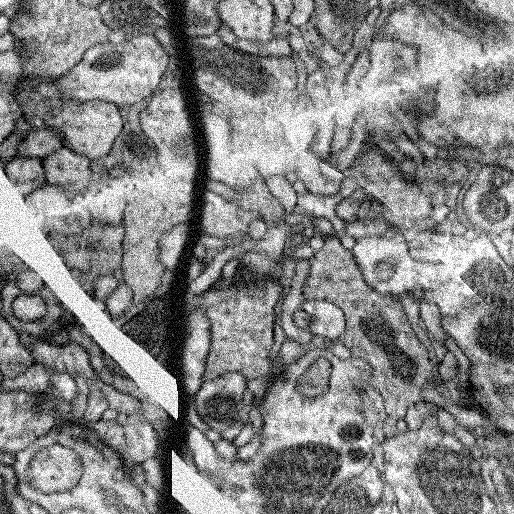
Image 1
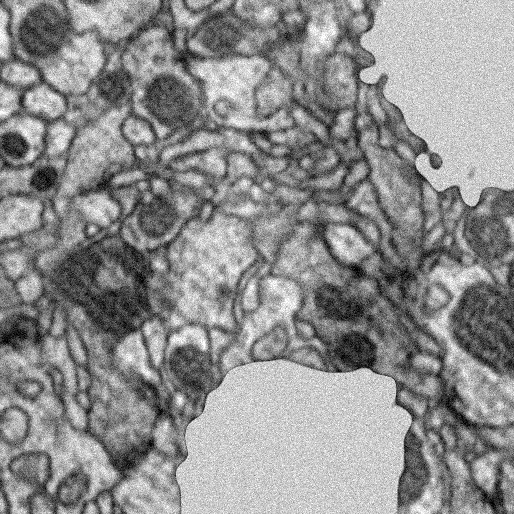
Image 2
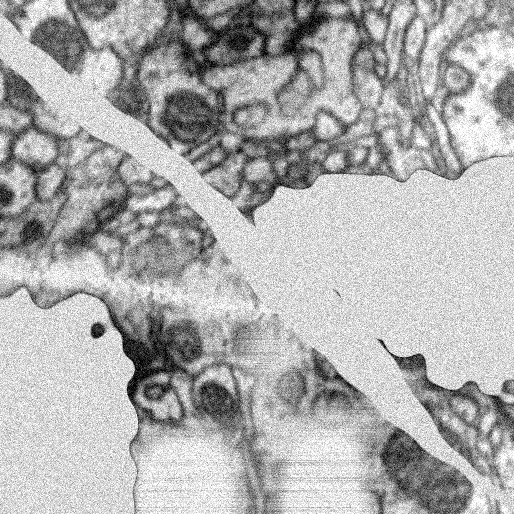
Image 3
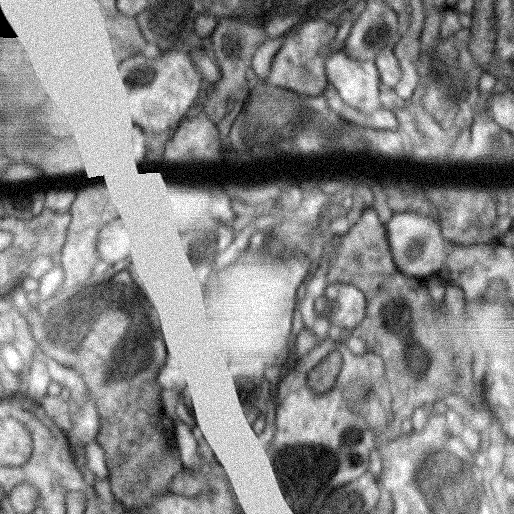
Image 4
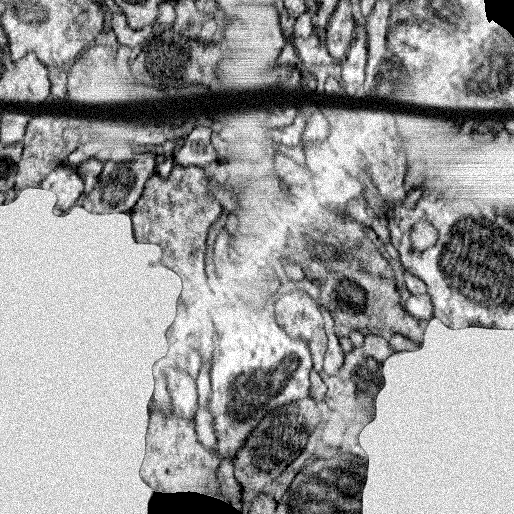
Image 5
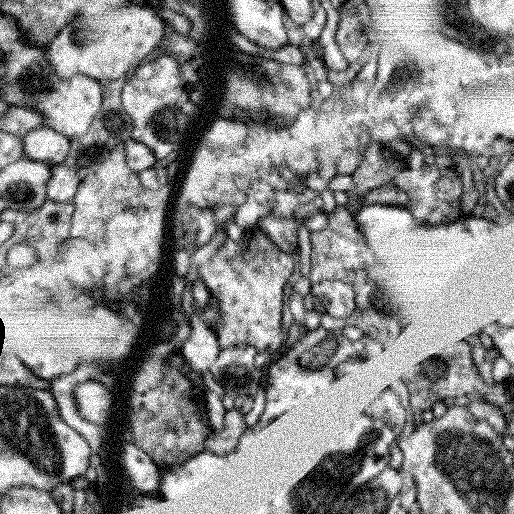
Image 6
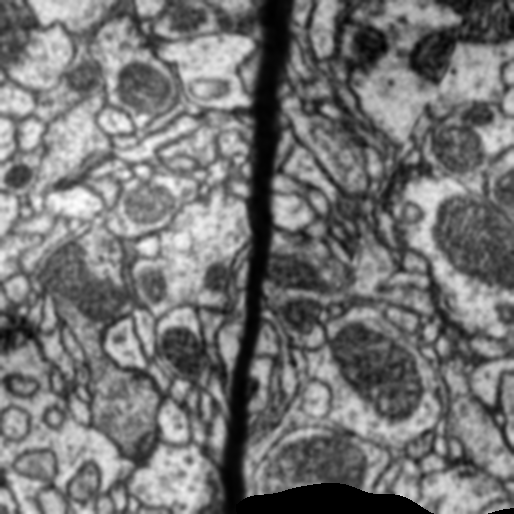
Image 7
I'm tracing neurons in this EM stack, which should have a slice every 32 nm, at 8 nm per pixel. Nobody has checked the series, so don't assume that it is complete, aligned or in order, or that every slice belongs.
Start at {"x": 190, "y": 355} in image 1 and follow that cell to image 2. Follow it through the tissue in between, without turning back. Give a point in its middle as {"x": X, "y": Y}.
{"x": 156, "y": 336}

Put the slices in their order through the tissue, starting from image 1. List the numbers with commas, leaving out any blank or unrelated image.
1, 4, 6, 5, 2, 7, 3

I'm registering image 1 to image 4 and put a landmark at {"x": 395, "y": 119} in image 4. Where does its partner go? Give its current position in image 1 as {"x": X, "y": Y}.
{"x": 289, "y": 47}

